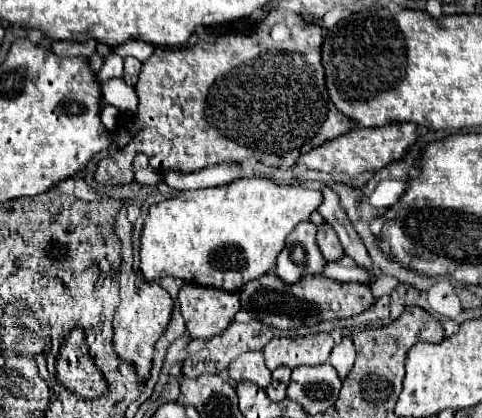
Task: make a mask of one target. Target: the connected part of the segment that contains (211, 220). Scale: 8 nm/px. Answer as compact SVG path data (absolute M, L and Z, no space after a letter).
M239 178L219 188L179 192L175 198L153 204L149 208L141 232L139 270L147 280L175 276L189 284L237 292L243 284L257 280L275 264L275 258L283 248L287 234L299 222L309 220L309 214L317 210L321 200L323 196L319 190L301 184L293 184L293 186L277 184L265 178Z

